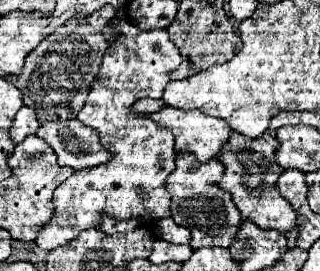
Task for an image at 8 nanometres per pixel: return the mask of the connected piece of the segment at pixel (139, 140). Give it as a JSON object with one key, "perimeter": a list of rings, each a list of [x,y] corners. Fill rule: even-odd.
{"perimeter":[[[118,16],[112,18],[112,24],[116,40],[106,50],[100,72],[90,88],[84,108],[78,114],[78,120],[98,130],[100,143],[104,148],[110,148],[112,158],[104,166],[74,172],[54,192],[54,216],[50,224],[44,224],[34,240],[44,250],[68,244],[82,230],[98,228],[102,216],[116,220],[142,216],[142,220],[150,226],[162,218],[170,218],[166,178],[176,168],[174,136],[166,128],[146,120],[144,114],[132,114],[130,104],[146,96],[162,98],[170,80],[168,72],[180,66],[180,52],[168,38],[166,30],[156,28],[154,32],[142,32]]]}

